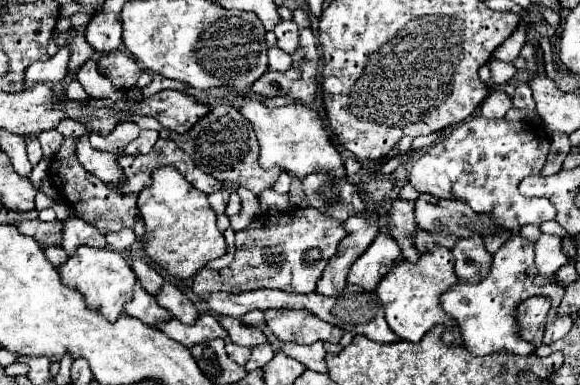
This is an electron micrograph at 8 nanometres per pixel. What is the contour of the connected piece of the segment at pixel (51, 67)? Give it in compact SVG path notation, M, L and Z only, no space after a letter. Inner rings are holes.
M60 46L58 54L48 58L46 62L38 60L26 70L26 88L34 82L60 82L66 76L66 66L70 58L70 46Z

